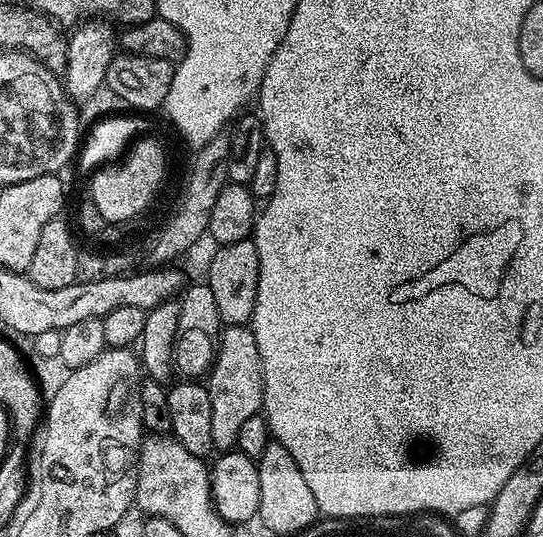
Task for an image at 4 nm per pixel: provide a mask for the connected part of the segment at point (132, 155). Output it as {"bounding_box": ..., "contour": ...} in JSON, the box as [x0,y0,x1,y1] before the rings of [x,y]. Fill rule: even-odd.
{"bounding_box":[87,138,167,220],"contour":[[[147,138],[134,139],[124,155],[98,168],[88,177],[87,197],[95,202],[96,209],[104,212],[103,216],[113,220],[125,219],[137,212],[138,208],[144,207],[149,196],[153,195],[153,189],[161,179],[162,161],[167,152],[161,149],[159,141],[143,139]]]}

